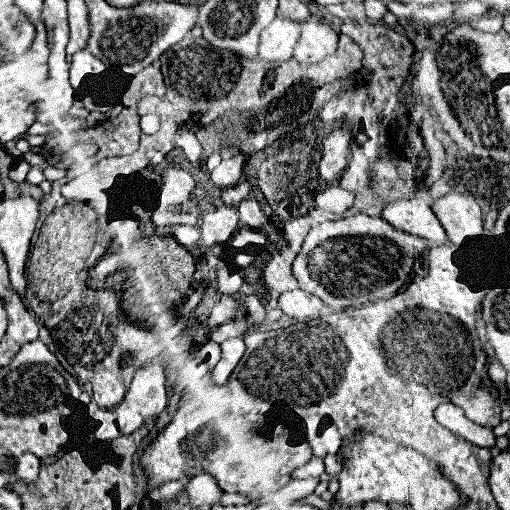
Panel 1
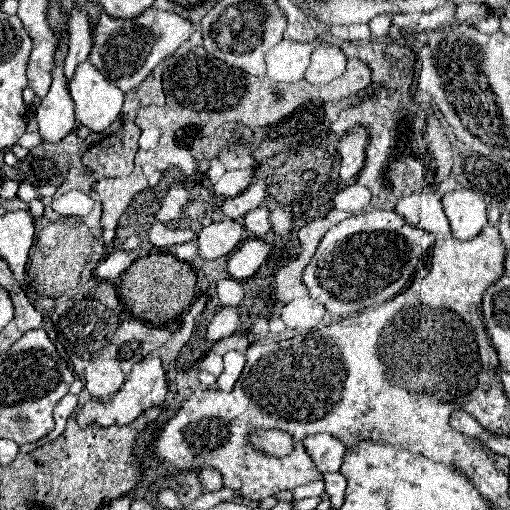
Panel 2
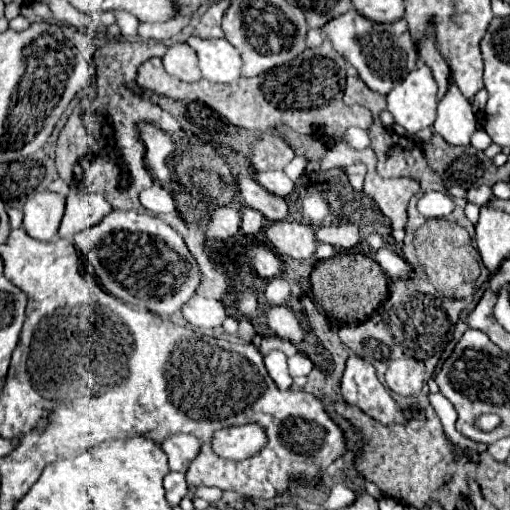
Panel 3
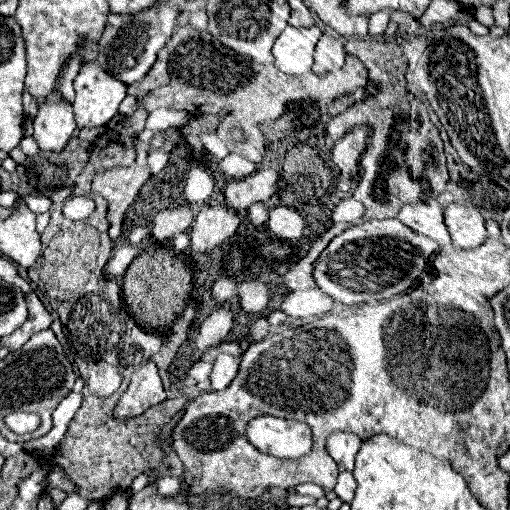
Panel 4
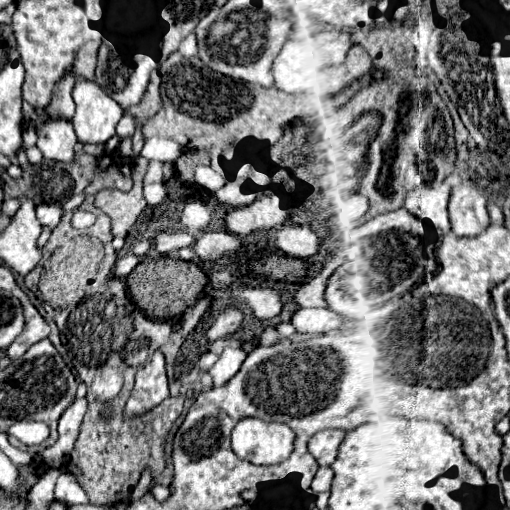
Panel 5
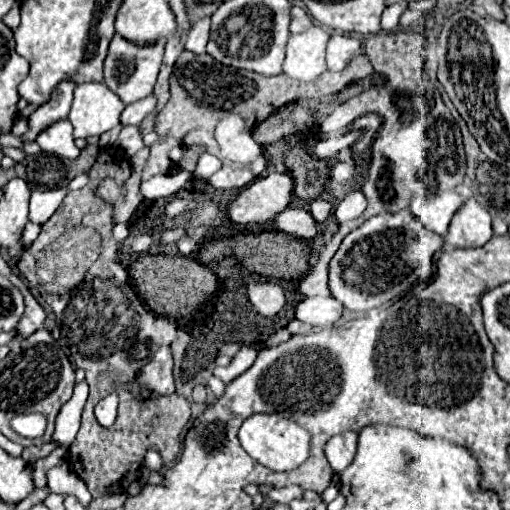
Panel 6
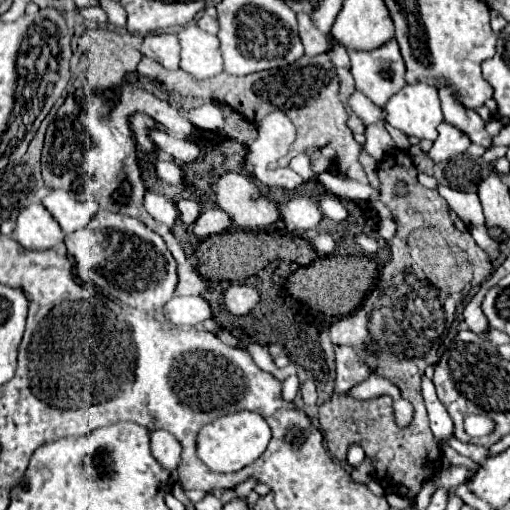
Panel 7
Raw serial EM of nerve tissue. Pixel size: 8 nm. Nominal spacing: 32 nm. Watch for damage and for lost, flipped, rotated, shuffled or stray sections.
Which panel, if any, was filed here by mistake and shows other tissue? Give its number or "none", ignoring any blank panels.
none

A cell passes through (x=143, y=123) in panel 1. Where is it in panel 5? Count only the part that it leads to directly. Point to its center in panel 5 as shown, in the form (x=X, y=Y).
(x=158, y=149)

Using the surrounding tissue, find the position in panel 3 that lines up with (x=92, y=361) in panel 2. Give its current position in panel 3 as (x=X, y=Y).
(x=417, y=361)

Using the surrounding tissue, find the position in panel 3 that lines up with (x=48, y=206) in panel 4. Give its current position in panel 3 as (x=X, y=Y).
(x=464, y=200)

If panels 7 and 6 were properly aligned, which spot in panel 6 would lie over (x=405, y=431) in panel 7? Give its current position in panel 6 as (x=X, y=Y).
(x=104, y=431)

